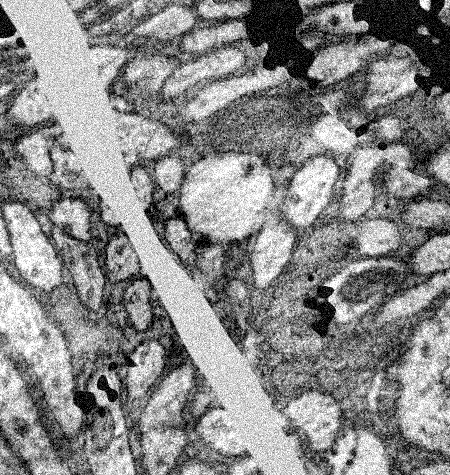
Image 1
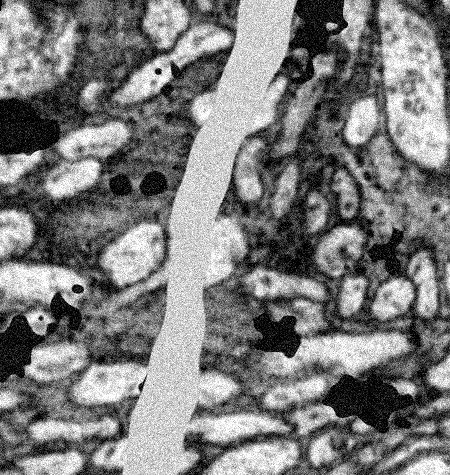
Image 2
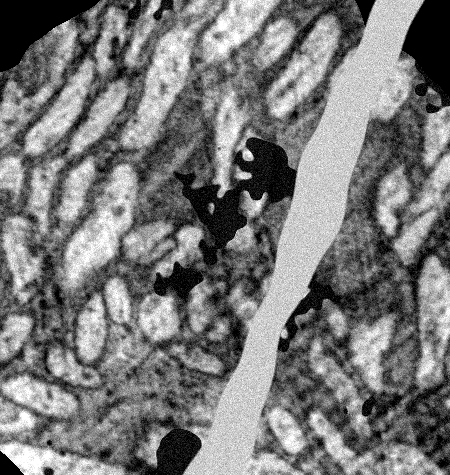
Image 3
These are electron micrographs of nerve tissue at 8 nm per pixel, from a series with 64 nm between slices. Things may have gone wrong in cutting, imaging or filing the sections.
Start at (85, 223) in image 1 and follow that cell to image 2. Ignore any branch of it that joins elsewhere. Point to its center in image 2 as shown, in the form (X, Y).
(396, 296)

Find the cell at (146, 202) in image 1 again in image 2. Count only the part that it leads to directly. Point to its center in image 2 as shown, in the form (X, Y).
(352, 295)

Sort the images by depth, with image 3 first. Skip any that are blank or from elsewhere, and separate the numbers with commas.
3, 2, 1

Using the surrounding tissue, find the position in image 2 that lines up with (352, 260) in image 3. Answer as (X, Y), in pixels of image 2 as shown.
(137, 174)

